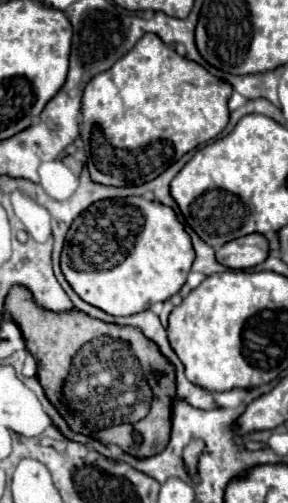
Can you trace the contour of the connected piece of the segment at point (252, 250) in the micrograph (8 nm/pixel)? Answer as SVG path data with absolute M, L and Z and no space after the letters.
M258 233L234 239L216 251L216 261L230 269L250 269L268 257L268 241L264 241Z

